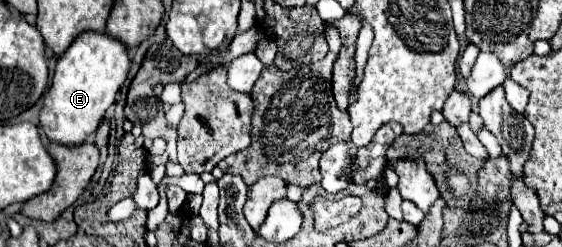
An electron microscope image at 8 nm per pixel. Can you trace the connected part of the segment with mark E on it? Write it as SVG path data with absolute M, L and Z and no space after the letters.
M82 33L68 51L58 59L56 71L52 77L52 85L44 95L44 107L40 109L40 129L48 141L60 143L60 145L82 145L88 141L88 137L98 129L102 123L106 109L114 103L118 89L126 81L130 71L130 57L122 43L110 39L106 33Z

